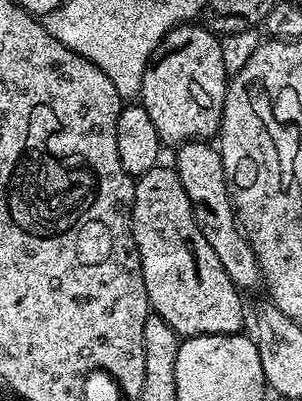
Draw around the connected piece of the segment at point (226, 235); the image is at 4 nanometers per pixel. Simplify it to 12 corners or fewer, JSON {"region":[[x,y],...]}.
{"region":[[219,148],[175,150],[192,214],[237,289],[262,281]]}

